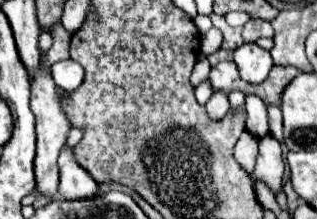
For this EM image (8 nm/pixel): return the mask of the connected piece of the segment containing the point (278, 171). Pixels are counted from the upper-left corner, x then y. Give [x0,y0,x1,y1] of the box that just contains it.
[253,135,283,195]

